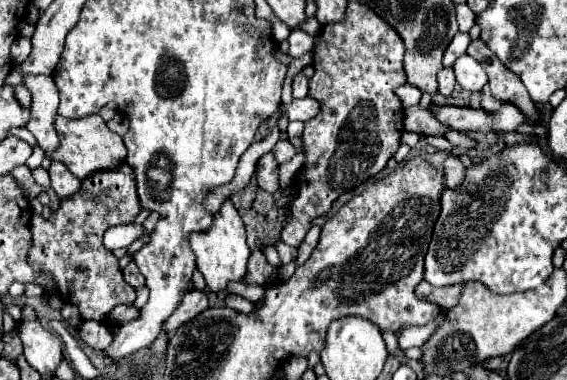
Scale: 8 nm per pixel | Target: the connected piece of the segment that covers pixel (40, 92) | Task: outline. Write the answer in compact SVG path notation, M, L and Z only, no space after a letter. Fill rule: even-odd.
M38 75L25 77L23 83L33 95L31 119L27 123L27 129L35 135L37 145L43 149L45 157L51 157L51 153L59 147L59 137L53 127L59 105L59 93L55 91L55 81L53 76Z

